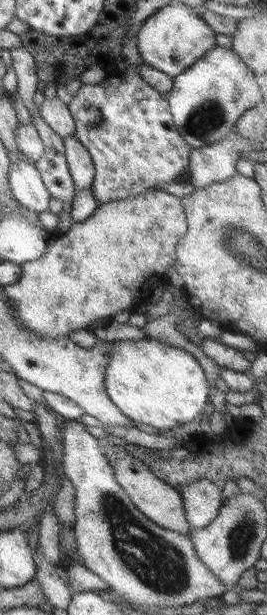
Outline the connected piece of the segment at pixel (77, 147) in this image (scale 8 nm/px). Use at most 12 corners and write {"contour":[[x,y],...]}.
{"contour":[[74,135],[63,138],[76,192],[90,189],[96,171]]}

